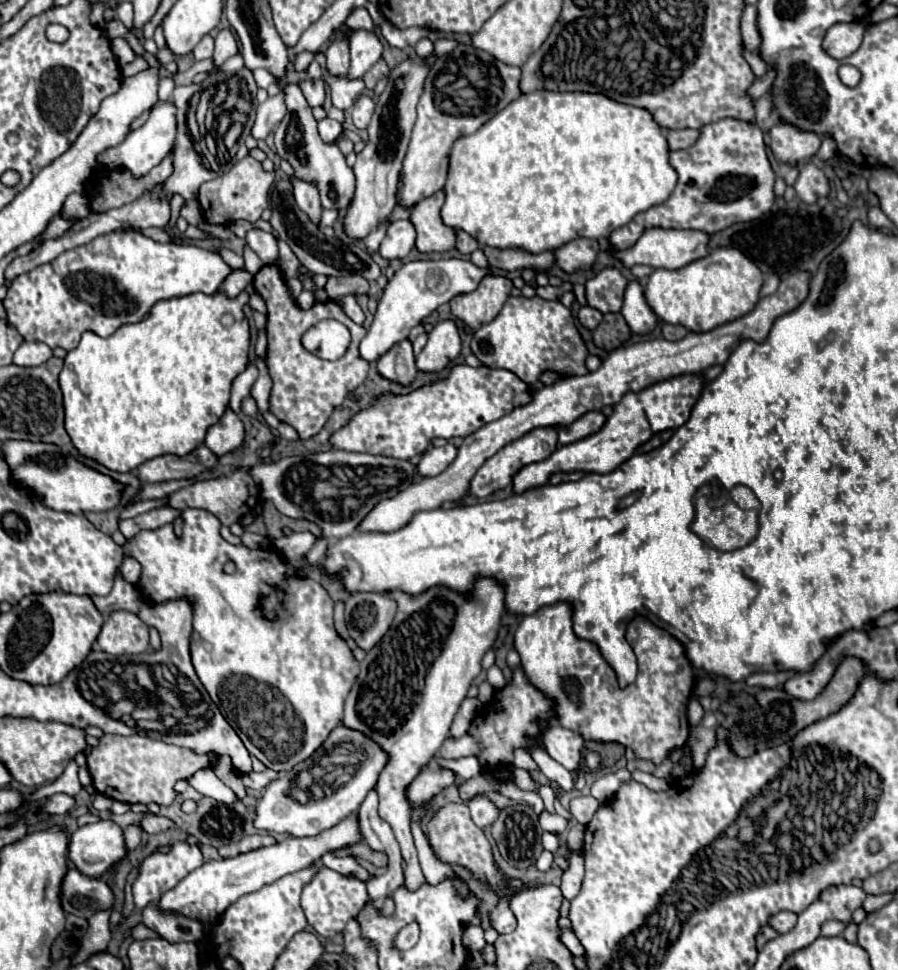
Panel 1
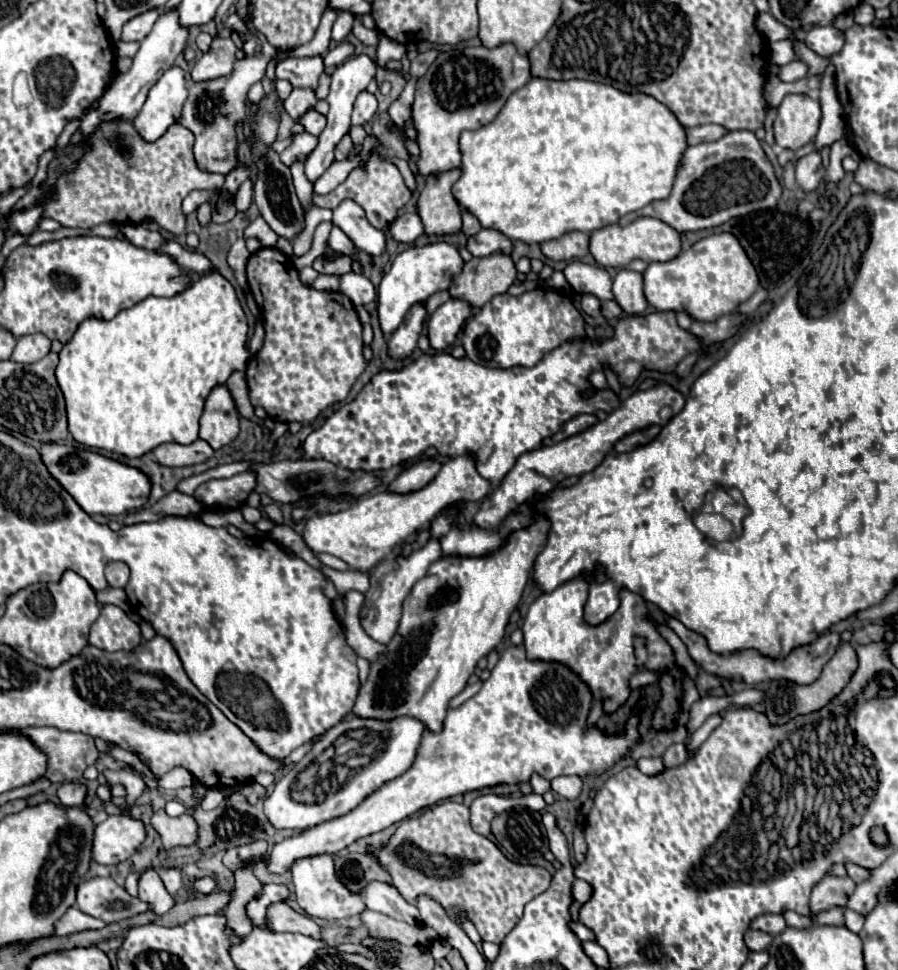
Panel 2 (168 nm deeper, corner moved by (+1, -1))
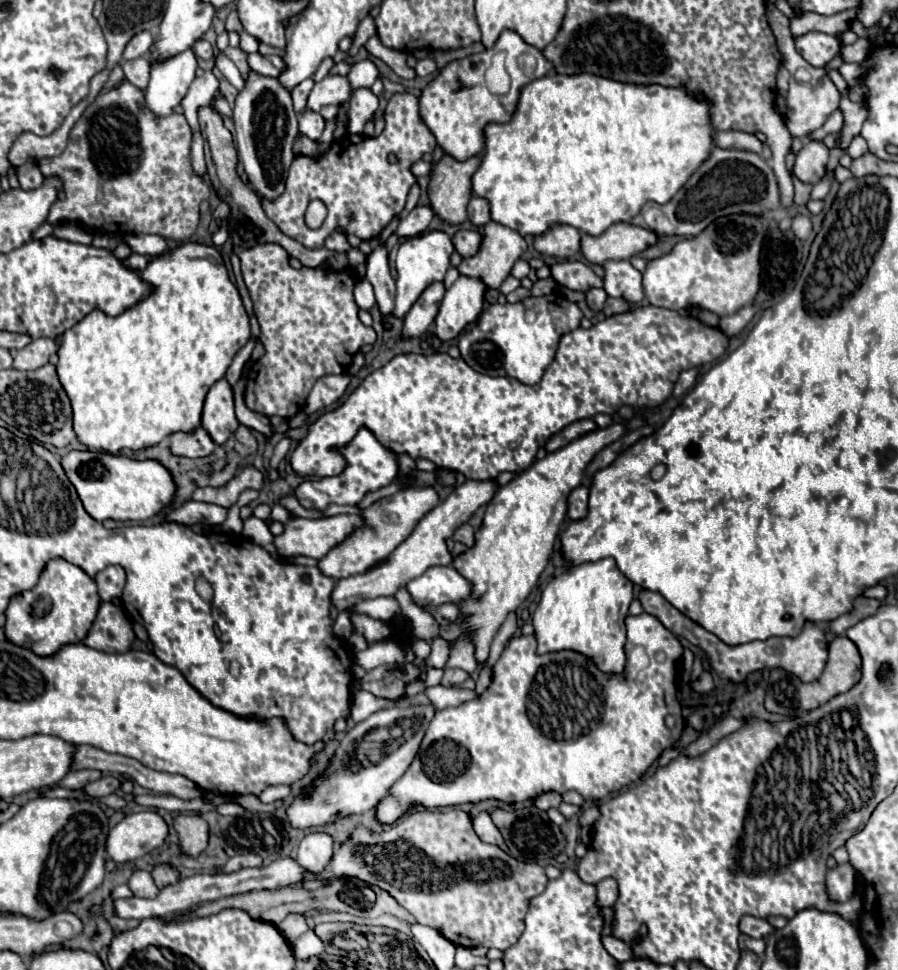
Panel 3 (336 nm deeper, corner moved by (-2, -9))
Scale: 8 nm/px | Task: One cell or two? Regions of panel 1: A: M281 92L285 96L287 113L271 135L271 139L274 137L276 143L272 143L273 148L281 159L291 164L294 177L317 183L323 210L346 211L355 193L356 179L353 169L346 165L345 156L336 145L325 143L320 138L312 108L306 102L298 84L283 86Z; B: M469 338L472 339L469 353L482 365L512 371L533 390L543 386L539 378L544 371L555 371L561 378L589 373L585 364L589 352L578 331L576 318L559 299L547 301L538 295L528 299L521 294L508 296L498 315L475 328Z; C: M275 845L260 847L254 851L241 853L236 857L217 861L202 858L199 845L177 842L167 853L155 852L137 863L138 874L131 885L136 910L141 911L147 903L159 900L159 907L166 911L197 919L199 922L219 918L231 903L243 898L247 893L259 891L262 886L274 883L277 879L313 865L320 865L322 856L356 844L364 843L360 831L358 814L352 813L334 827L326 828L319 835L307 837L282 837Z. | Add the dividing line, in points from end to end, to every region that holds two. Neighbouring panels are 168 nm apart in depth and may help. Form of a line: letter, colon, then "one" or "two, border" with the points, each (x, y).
A: one
B: one
C: two, border (205, 860), (181, 879), (158, 899)

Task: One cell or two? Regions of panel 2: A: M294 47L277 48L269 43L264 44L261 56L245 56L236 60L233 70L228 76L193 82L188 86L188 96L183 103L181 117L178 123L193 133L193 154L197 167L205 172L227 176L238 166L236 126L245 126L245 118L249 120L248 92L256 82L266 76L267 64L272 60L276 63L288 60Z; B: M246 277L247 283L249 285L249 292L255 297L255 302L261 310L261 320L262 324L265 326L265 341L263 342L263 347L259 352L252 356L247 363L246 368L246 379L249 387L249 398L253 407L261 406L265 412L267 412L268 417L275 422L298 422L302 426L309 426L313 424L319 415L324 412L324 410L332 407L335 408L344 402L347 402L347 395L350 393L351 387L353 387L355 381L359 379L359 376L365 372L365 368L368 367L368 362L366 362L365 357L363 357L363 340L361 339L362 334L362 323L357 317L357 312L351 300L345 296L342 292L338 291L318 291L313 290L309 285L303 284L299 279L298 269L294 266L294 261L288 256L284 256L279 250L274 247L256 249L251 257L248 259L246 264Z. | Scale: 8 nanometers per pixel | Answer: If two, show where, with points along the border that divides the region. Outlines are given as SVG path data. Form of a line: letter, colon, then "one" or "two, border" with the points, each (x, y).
A: one
B: one

